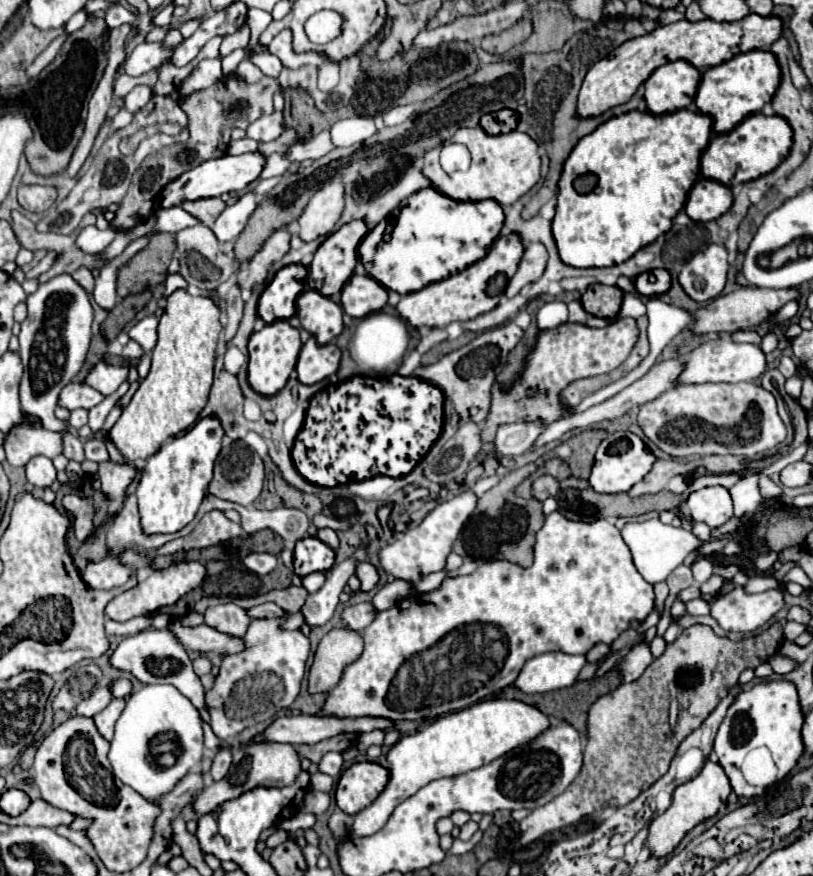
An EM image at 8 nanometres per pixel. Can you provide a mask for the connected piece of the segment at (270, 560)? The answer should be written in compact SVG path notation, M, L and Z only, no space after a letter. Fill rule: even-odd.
M261 553L261 555L249 555L249 557L245 557L243 563L245 563L251 571L263 575L263 573L273 571L273 569L277 567L279 559L277 559L277 555L273 555L273 553ZM247 559L249 559L249 565L247 565Z

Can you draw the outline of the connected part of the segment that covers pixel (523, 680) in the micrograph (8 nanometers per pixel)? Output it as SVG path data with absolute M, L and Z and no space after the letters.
M543 653L525 661L513 687L523 693L547 693L571 687L585 663L585 655Z

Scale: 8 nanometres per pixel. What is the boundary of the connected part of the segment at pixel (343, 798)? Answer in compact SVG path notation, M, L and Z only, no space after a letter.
M357 761L341 773L335 789L337 807L347 815L357 815L383 791L389 771L371 761Z

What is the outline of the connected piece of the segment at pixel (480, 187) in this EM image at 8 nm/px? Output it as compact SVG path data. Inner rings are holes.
M463 127L455 135L455 143L465 143L471 151L471 167L457 179L449 179L447 173L439 167L441 147L427 151L423 157L423 175L431 181L431 187L439 193L455 199L455 201L483 201L495 199L501 207L515 203L521 195L525 195L539 181L539 165L541 159L537 155L537 143L519 131L511 131L507 135L487 135L481 127L469 129Z

